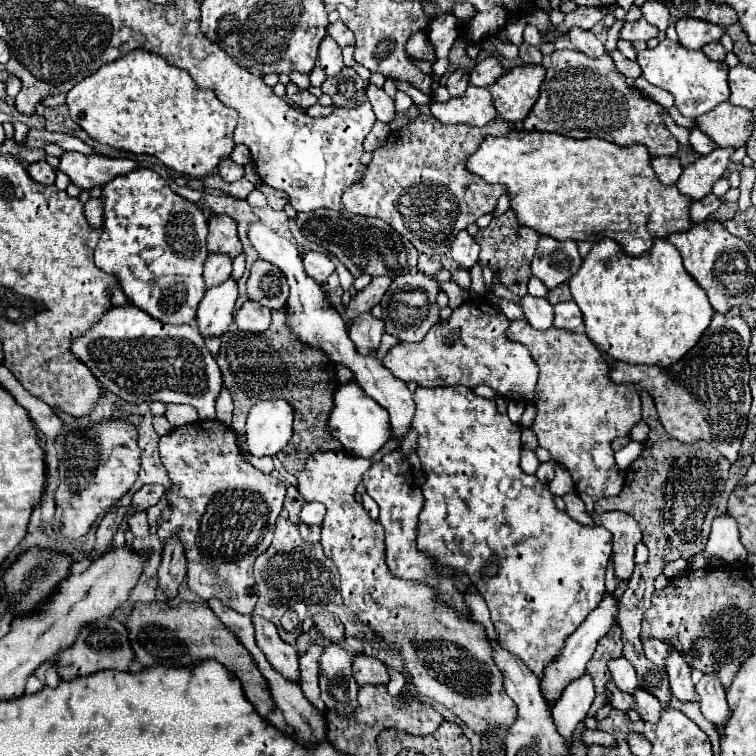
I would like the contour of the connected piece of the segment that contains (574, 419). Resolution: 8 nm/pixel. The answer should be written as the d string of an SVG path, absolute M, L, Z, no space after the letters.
M512 321L510 339L528 347L534 363L540 369L536 387L536 421L532 431L538 437L540 447L548 449L552 459L564 465L574 483L580 499L586 503L588 515L596 525L608 529L614 537L614 567L618 579L628 579L634 571L634 547L640 541L638 523L626 513L598 515L594 501L600 497L612 497L622 491L622 471L614 463L612 441L618 435L630 435L630 429L640 421L640 395L634 385L616 385L608 379L608 363L602 353L584 333L570 333L556 327L538 331L526 321Z

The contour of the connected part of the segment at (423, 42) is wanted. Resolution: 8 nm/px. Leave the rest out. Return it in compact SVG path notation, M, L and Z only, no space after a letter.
M414 33L410 37L410 41L406 43L406 51L414 57L414 59L422 59L422 61L428 61L428 63L434 63L436 61L436 47L434 43L430 41L430 35L428 33Z

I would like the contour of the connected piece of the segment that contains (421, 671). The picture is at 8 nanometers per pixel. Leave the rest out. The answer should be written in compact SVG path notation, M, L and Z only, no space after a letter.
M318 451L296 475L302 497L320 501L328 509L320 543L340 571L344 605L402 657L410 683L398 693L398 699L416 697L428 705L444 705L478 735L494 729L506 731L516 721L516 707L504 689L502 671L492 659L492 643L484 625L460 617L454 607L438 599L430 585L390 575L384 561L382 525L372 521L364 507L354 501L356 485L370 465L368 459L344 451Z

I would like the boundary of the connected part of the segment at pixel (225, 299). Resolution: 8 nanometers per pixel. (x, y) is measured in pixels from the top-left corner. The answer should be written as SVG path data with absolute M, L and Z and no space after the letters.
M226 279L224 283L210 287L200 301L196 319L202 337L218 337L222 335L230 323L234 321L234 305L238 299L238 283L234 279Z

